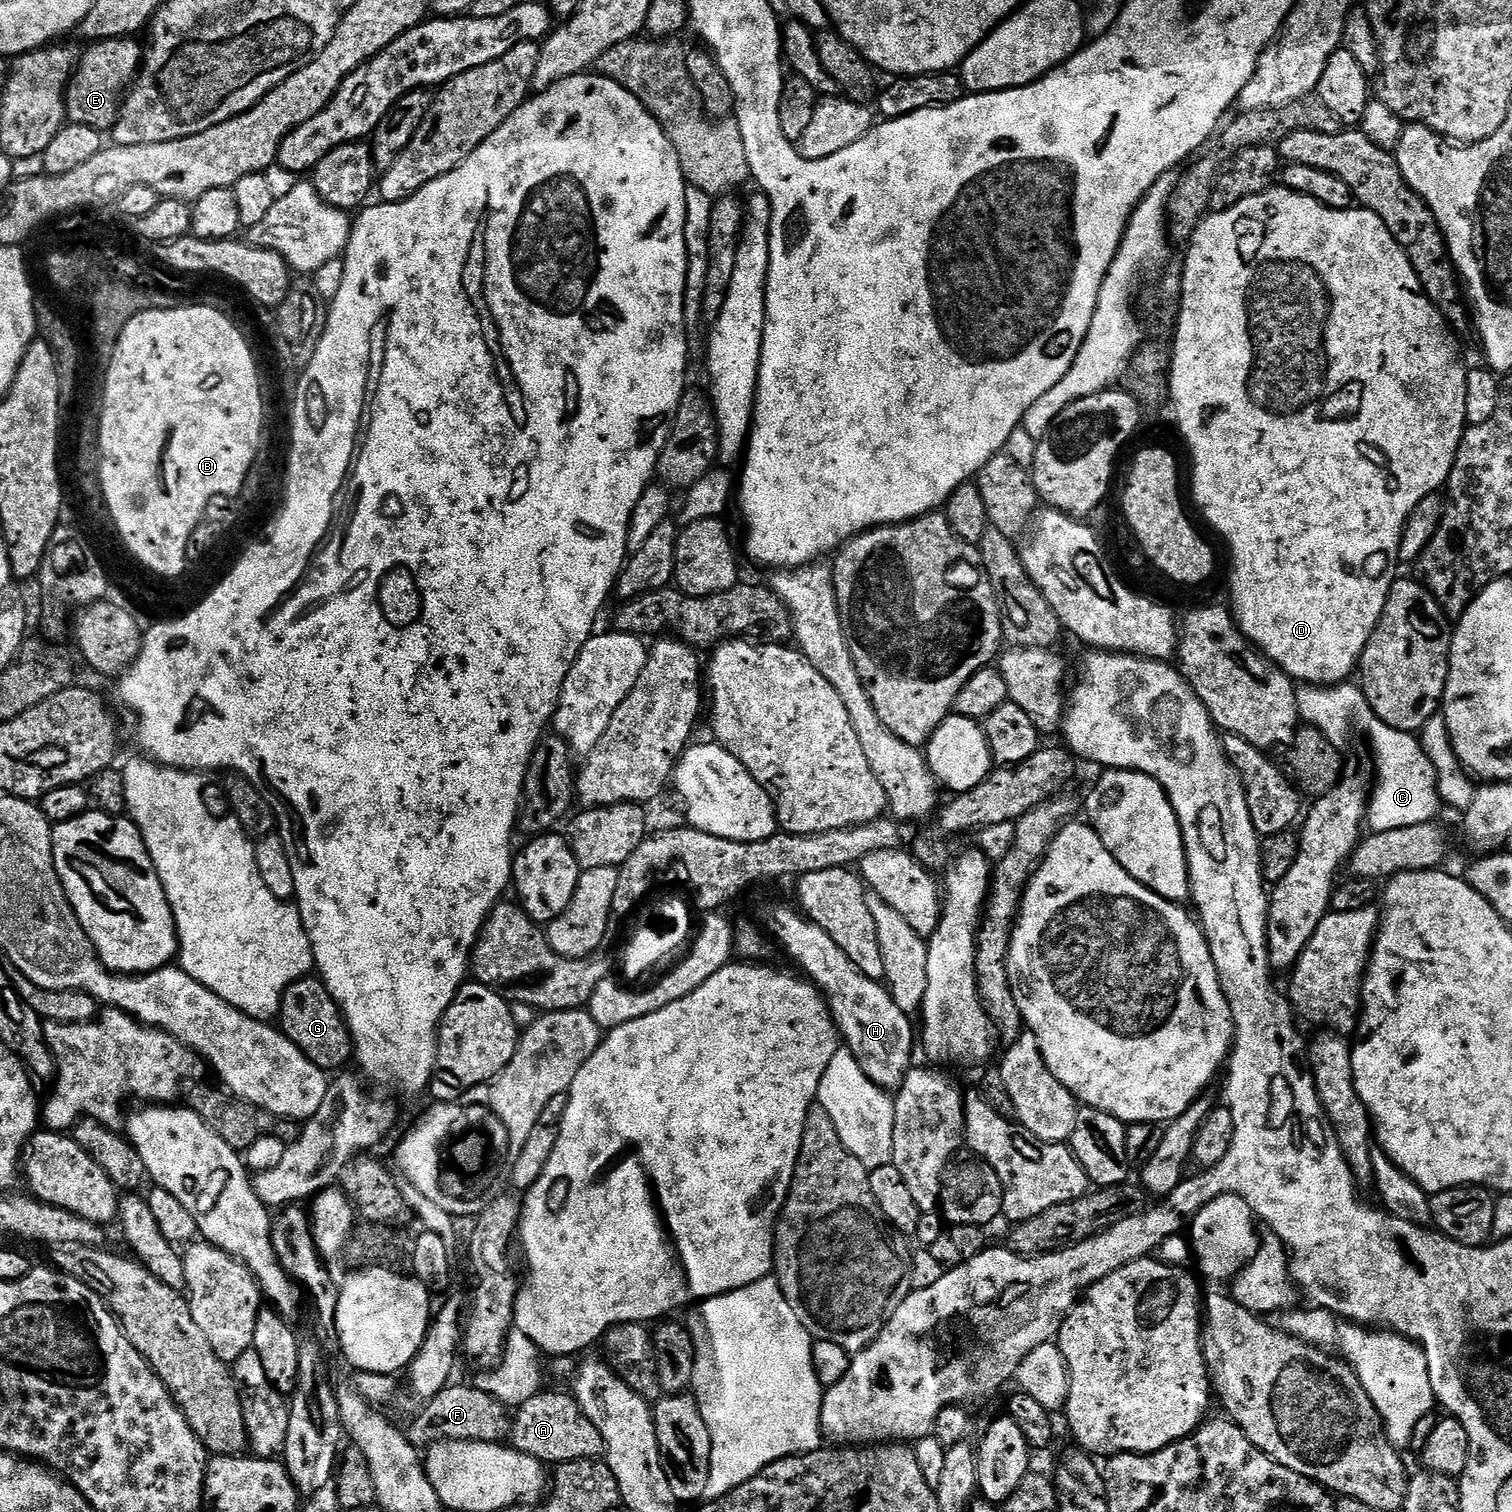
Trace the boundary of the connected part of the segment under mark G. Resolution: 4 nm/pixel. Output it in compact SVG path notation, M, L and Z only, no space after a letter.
M319 978L295 980L284 991L284 997L280 1000L278 1027L290 1038L290 1042L294 1042L294 1046L298 1046L298 1050L302 1050L302 1054L319 1068L340 1068L353 1055L348 1023L345 1022L334 998L328 993L328 987Z

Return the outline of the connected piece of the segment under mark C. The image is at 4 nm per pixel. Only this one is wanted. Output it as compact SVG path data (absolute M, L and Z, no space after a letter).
M1345 682L1325 686L1300 684L1296 690L1298 714L1309 728L1317 728L1331 744L1344 746L1352 728L1357 728L1368 739L1372 756L1376 759L1376 788L1371 789L1366 805L1366 824L1372 832L1402 830L1402 826L1431 824L1437 819L1442 801L1436 785L1436 771L1424 753L1423 743L1413 733L1386 726L1366 702L1366 694L1359 683Z

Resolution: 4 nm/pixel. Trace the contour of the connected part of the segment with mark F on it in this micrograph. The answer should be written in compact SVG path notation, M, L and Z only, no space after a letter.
M449 1383L448 1387L443 1388L435 1398L427 1401L421 1407L424 1409L421 1410L420 1417L412 1425L407 1425L406 1435L408 1440L421 1450L427 1449L440 1440L477 1440L487 1444L507 1441L512 1430L513 1421L510 1419L504 1404L498 1402L491 1394L483 1392L482 1389L473 1386L471 1383L468 1383L469 1385L456 1383Z

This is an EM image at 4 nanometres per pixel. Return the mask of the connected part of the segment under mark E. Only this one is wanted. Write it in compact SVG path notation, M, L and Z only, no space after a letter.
M119 36L109 40L98 40L87 45L88 49L79 55L76 71L68 83L68 91L64 93L64 115L71 123L90 126L102 134L111 133L116 120L120 117L120 105L136 79L143 61L145 49L139 39Z

